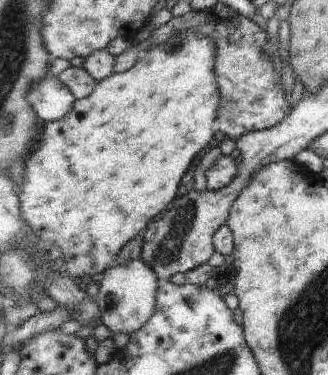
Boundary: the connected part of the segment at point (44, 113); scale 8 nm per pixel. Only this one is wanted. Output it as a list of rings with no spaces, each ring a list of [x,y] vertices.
[[[53,75],[42,78],[38,86],[32,86],[29,99],[45,123],[68,118],[78,101],[73,90],[59,76]]]

